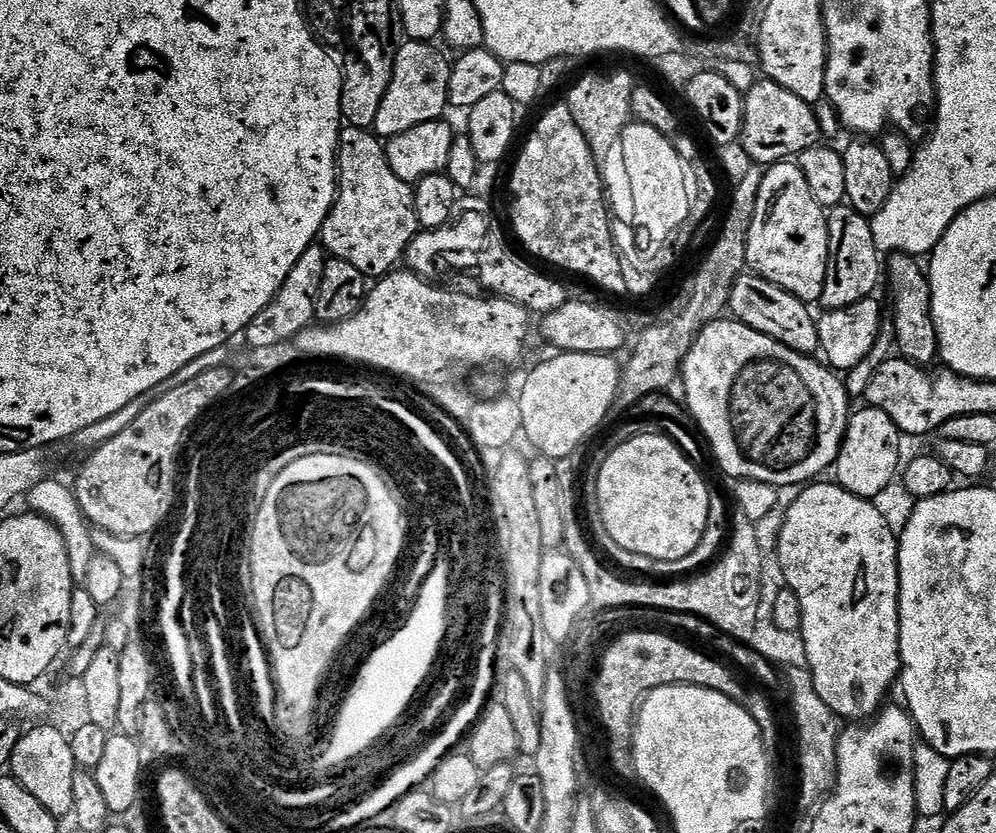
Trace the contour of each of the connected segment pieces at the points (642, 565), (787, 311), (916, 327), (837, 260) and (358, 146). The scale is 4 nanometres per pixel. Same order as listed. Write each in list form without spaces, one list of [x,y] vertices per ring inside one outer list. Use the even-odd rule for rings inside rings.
[[[716,490],[710,491],[710,506],[712,509],[708,515],[708,525],[704,531],[702,542],[698,542],[696,549],[694,549],[689,556],[682,558],[681,560],[655,560],[654,558],[646,558],[642,554],[634,554],[630,550],[622,550],[622,546],[618,546],[618,542],[614,542],[614,538],[610,538],[610,534],[602,522],[602,514],[600,513],[600,507],[598,507],[597,504],[594,502],[588,502],[588,505],[585,506],[584,510],[582,508],[582,512],[585,512],[585,514],[588,515],[586,528],[590,533],[591,539],[594,541],[595,547],[599,549],[601,553],[604,551],[605,554],[617,564],[617,566],[615,565],[617,569],[625,568],[628,572],[637,572],[637,574],[640,575],[637,577],[640,578],[659,578],[661,581],[668,582],[673,578],[691,577],[697,570],[711,565],[713,561],[717,559],[718,553],[721,551],[722,545],[725,543],[726,533],[730,528],[730,512],[727,512],[724,508],[720,508],[723,504],[724,500],[719,496],[719,492]]]
[[[742,274],[734,282],[728,308],[735,319],[782,342],[790,350],[805,354],[820,352],[820,339],[816,329],[818,320],[815,315],[812,317],[813,309],[794,294],[774,286],[774,282],[766,282],[766,278],[755,274]]]
[[[892,254],[886,260],[886,280],[892,283],[896,291],[896,313],[890,316],[896,328],[896,348],[899,355],[913,364],[928,366],[933,359],[937,359],[940,347],[938,334],[932,317],[932,291],[928,285],[925,269],[920,268],[911,256]]]
[[[850,206],[831,209],[828,217],[828,269],[826,270],[826,286],[822,286],[822,298],[818,302],[821,309],[833,312],[846,306],[854,306],[854,302],[862,302],[873,295],[872,292],[882,284],[882,253],[874,246],[872,222]]]
[[[347,126],[340,129],[340,147],[338,149],[338,191],[336,200],[332,204],[332,209],[328,212],[326,222],[320,227],[319,243],[322,245],[325,253],[329,257],[341,260],[342,262],[350,262],[350,266],[354,266],[354,270],[358,270],[366,278],[383,278],[397,267],[396,264],[405,259],[410,242],[415,238],[416,233],[421,231],[420,223],[418,222],[418,214],[414,206],[414,198],[416,193],[413,185],[402,182],[402,178],[398,178],[398,174],[394,174],[394,170],[390,170],[390,162],[384,153],[384,144],[381,137],[373,134],[367,128],[349,128]]]

